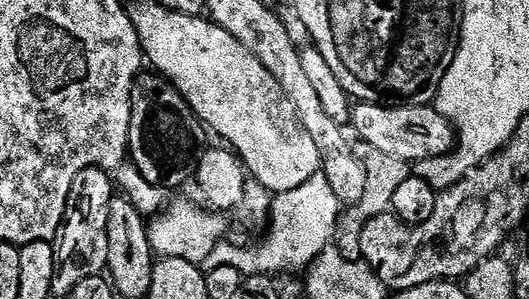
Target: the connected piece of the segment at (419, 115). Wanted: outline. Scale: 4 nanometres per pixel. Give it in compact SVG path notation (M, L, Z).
M357 103L351 109L351 126L371 147L410 163L444 157L454 148L455 130L432 104Z

